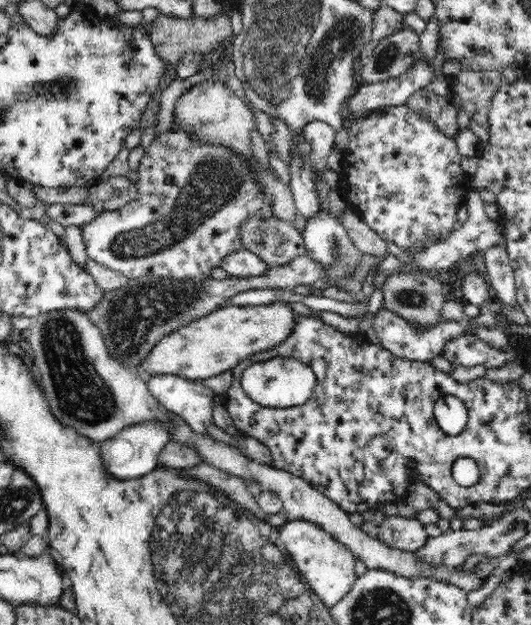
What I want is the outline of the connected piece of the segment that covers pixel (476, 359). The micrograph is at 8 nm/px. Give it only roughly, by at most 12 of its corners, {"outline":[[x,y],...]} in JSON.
{"outline":[[458,334],[441,354],[456,366],[500,367],[514,357],[476,334]]}

